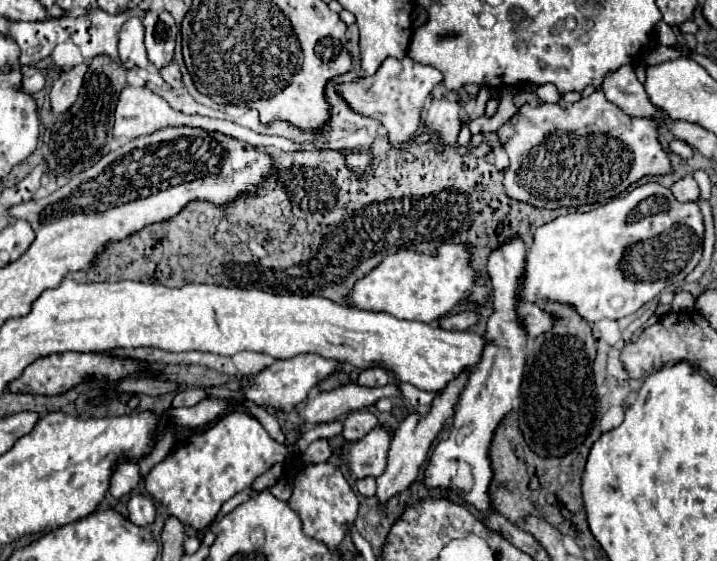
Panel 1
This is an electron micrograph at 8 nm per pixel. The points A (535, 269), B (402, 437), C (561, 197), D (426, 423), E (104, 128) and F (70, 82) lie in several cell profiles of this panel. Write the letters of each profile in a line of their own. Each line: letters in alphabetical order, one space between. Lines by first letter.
A
B D
C
E
F

